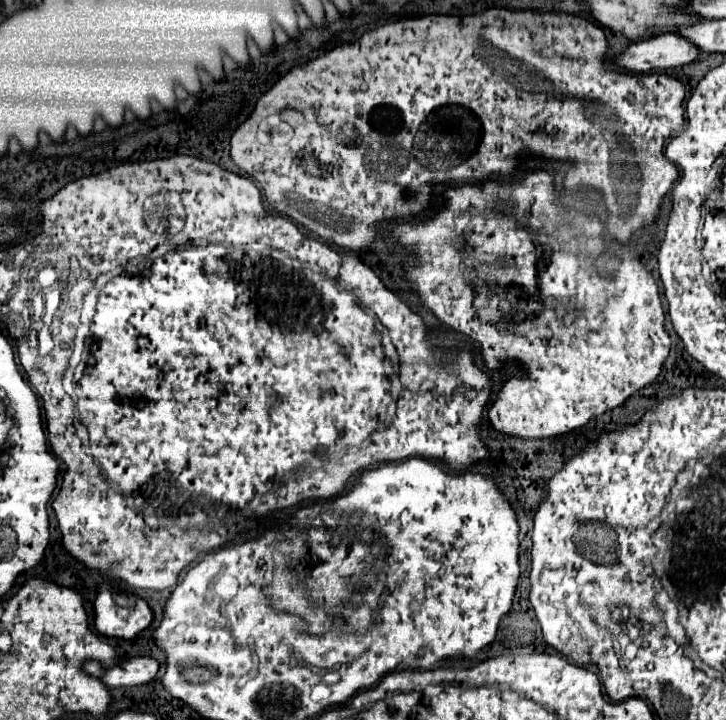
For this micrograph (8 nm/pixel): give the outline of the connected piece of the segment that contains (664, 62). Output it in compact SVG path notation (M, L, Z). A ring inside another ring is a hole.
M664 33L642 43L632 43L616 63L636 73L648 73L652 69L670 69L694 63L700 55L702 51L682 35Z

